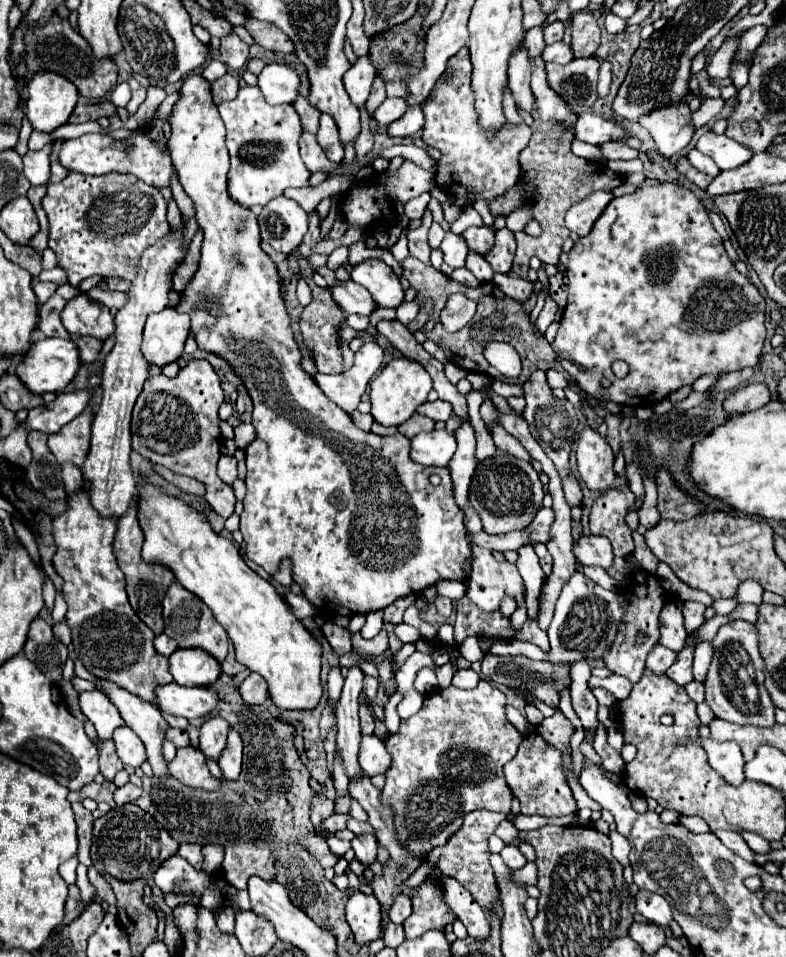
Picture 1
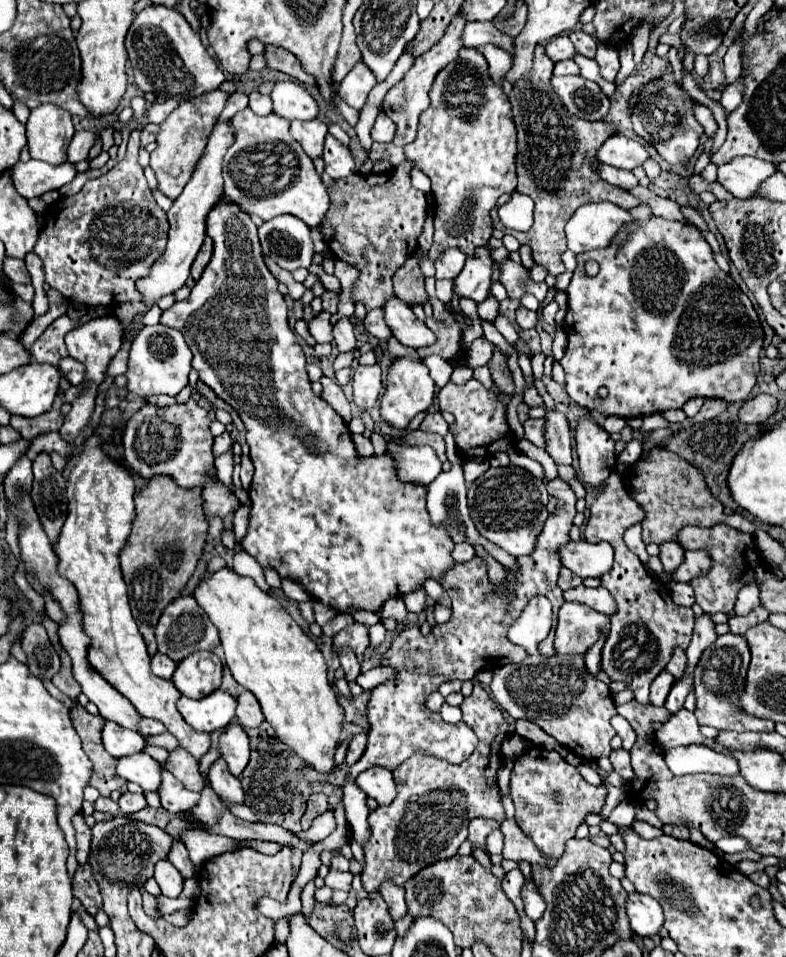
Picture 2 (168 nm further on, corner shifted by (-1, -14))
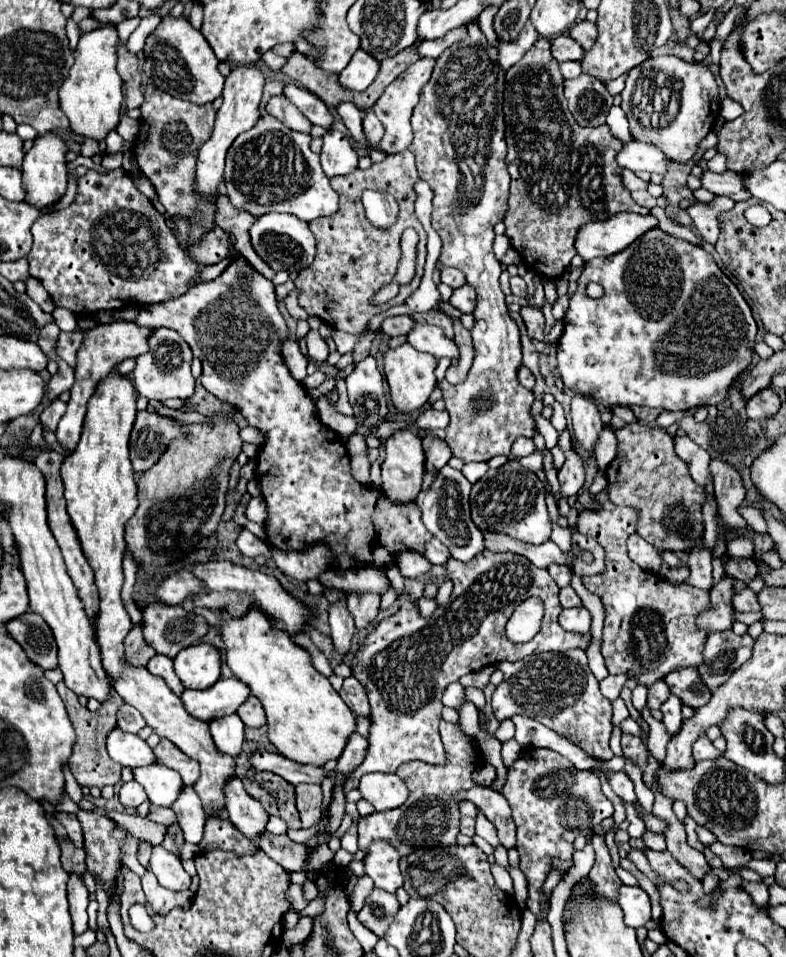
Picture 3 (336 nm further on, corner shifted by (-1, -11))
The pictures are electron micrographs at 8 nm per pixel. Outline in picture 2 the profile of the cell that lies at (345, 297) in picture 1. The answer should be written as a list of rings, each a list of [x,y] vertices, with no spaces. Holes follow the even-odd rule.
[[[380,309],[368,311],[362,325],[364,325],[366,333],[370,333],[372,337],[378,337],[378,339],[388,339],[390,337],[390,329],[384,323],[384,313]]]

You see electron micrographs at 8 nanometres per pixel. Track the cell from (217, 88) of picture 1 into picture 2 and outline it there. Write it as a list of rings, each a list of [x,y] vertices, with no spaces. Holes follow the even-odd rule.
[[[216,89],[216,91],[206,93],[206,95],[196,97],[192,101],[184,101],[160,125],[160,133],[158,133],[158,139],[156,139],[158,149],[154,149],[150,153],[150,167],[156,173],[158,189],[166,197],[176,199],[182,193],[184,185],[190,181],[190,177],[194,173],[194,167],[196,167],[196,161],[202,157],[202,151],[206,147],[206,141],[208,141],[206,137],[210,135],[216,119],[220,117],[222,109],[226,107],[228,97],[230,97],[230,93],[226,93],[222,89]]]

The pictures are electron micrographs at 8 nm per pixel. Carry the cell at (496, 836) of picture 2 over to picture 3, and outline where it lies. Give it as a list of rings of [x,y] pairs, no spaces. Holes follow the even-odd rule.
[[[478,812],[478,816],[476,816],[476,834],[482,836],[482,838],[484,838],[488,844],[492,844],[494,848],[500,844],[498,834],[496,834],[496,830],[494,830],[494,824],[490,824],[490,820],[486,820],[486,816],[484,816],[482,812]]]

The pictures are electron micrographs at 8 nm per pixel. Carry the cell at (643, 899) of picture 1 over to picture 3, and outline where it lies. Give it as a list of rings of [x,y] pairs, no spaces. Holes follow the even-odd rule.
[[[620,886],[618,904],[624,912],[624,920],[632,928],[640,928],[650,920],[650,898],[640,886]]]

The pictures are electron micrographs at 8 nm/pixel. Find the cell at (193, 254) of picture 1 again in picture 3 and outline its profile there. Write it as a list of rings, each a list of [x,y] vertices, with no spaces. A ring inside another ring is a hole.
[[[218,226],[212,232],[208,232],[200,244],[190,246],[188,256],[198,266],[208,266],[224,260],[228,256],[228,250],[230,250],[230,234]]]

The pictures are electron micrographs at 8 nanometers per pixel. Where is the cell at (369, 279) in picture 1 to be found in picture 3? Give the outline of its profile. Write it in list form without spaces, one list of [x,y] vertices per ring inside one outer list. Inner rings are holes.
[[[416,324],[416,328],[408,334],[408,342],[416,350],[432,354],[434,358],[460,358],[456,342],[446,338],[442,328],[438,328],[438,326]]]

